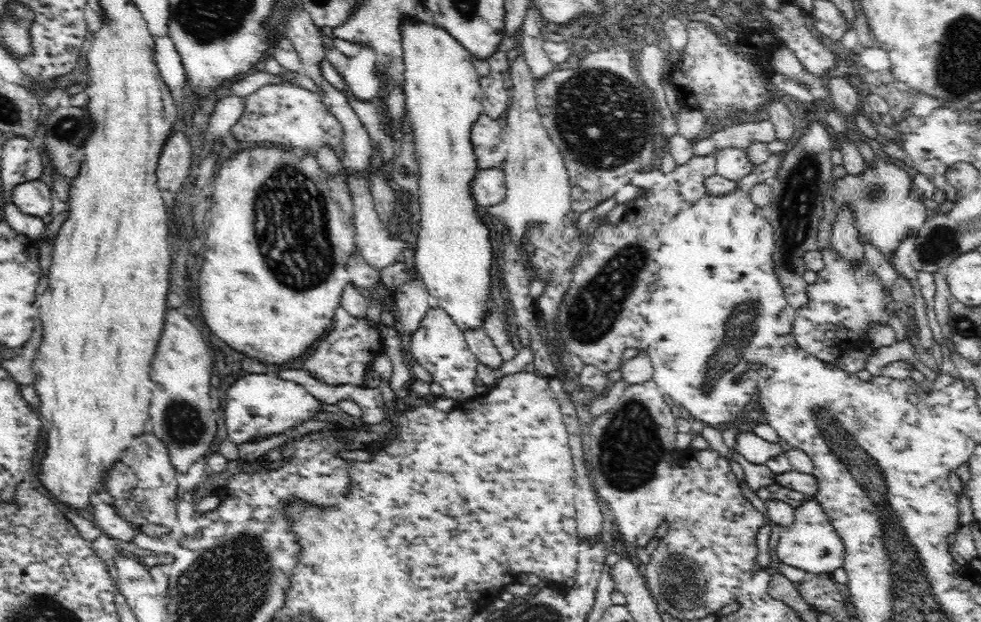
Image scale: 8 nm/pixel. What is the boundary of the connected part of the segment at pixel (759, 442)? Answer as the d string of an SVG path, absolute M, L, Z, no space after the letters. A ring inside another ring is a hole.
M738 431L736 438L736 450L744 459L752 464L764 464L773 456L780 453L785 454L785 450L779 443L768 442L754 434L754 431Z

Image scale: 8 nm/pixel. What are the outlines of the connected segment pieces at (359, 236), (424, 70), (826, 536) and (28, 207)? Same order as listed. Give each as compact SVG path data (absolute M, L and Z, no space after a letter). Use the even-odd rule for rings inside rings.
M348 173L348 188L351 189L352 203L354 208L353 223L355 226L355 243L357 250L360 251L361 257L368 265L375 269L383 269L392 265L395 262L402 261L400 255L403 248L406 248L406 243L400 239L394 238L390 230L380 221L374 199L368 190L369 179L368 175L352 176Z
M418 20L414 24L404 24L402 34L403 88L406 92L406 112L412 124L414 153L420 169L418 176L418 205L420 205L418 236L414 265L420 273L425 287L429 290L436 306L452 317L463 332L484 327L484 316L488 316L488 296L490 296L490 268L492 268L492 244L486 224L480 222L476 214L476 204L471 194L471 182L479 170L477 156L471 142L473 122L483 114L483 92L479 74L474 68L474 60L460 46L452 35L443 28L430 26Z
M813 498L806 500L794 511L794 520L785 526L776 544L776 556L784 564L800 568L814 576L819 573L831 573L843 563L843 544L829 524L829 518Z
M32 180L17 184L12 190L10 201L12 205L24 214L39 216L47 215L51 204L50 188L40 180Z

